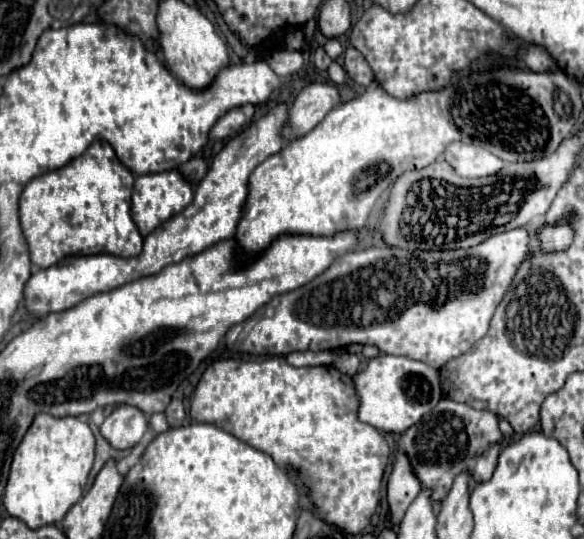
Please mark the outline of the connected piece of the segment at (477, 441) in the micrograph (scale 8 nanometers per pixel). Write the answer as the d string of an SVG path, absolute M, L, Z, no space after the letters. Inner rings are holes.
M441 399L417 425L403 433L399 447L411 457L411 465L415 465L423 487L431 485L435 503L439 503L463 469L471 469L477 481L487 481L487 477L491 477L501 449L501 431L493 413L471 409L453 399Z

